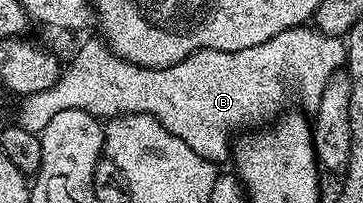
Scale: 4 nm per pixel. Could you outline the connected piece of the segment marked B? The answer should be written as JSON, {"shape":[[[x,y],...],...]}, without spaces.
{"shape":[[[311,26],[290,28],[277,34],[261,46],[249,50],[222,52],[202,48],[189,58],[177,62],[168,68],[142,68],[125,57],[119,56],[98,39],[87,40],[79,48],[79,53],[71,60],[71,65],[62,69],[55,85],[44,92],[34,92],[31,96],[22,97],[17,122],[25,130],[40,133],[49,122],[49,118],[61,114],[61,110],[85,110],[91,116],[115,118],[128,114],[144,114],[153,117],[162,124],[171,135],[181,138],[190,148],[204,156],[206,160],[220,162],[228,159],[232,147],[231,131],[242,124],[255,124],[266,116],[274,117],[280,111],[283,99],[287,96],[287,87],[295,92],[310,106],[321,102],[321,94],[335,72],[344,67],[347,49],[344,41],[338,36],[327,36]]]}

